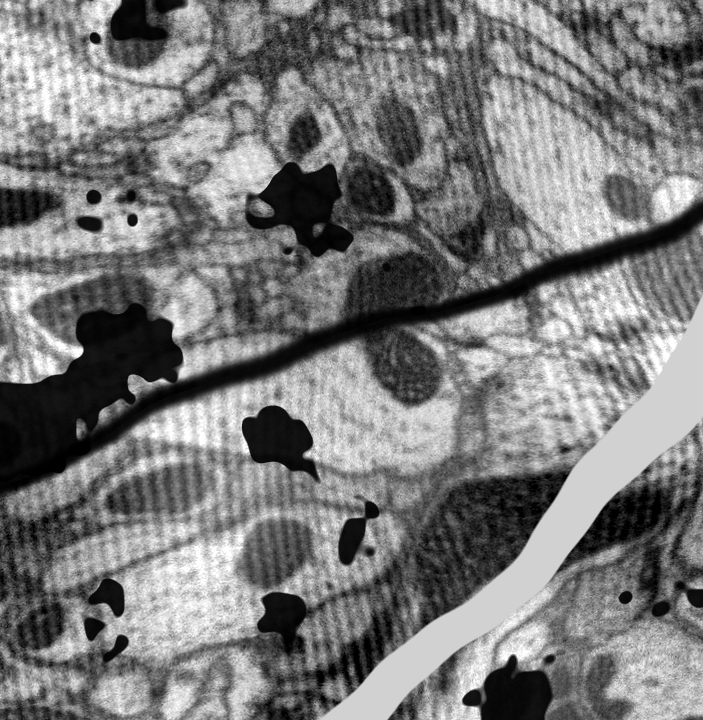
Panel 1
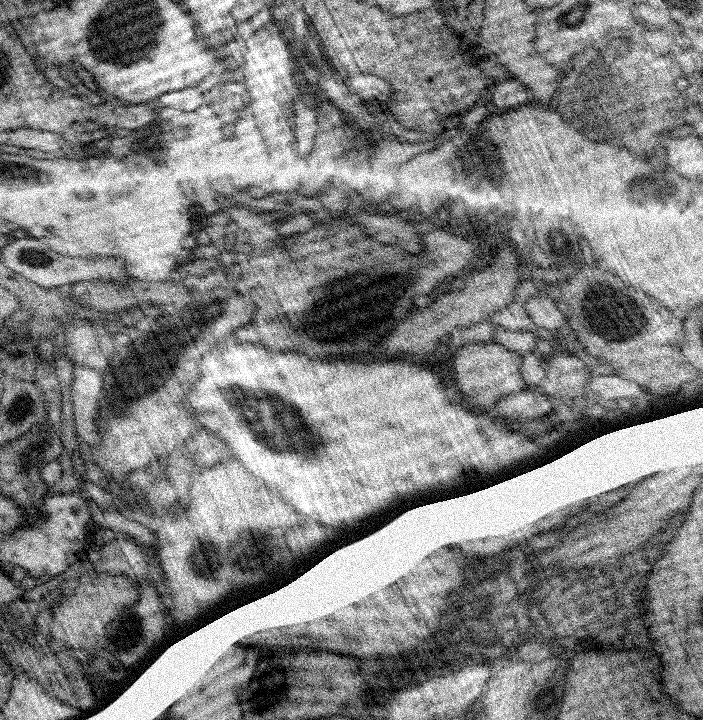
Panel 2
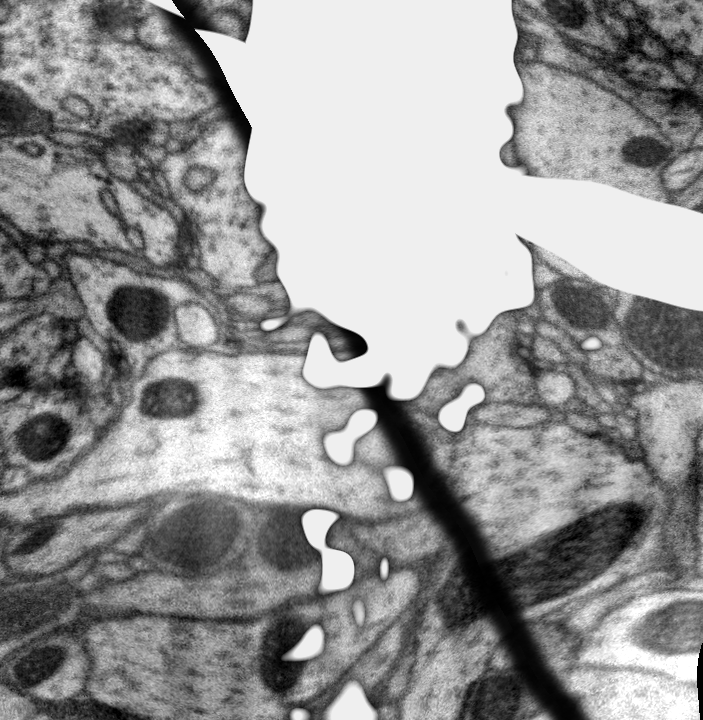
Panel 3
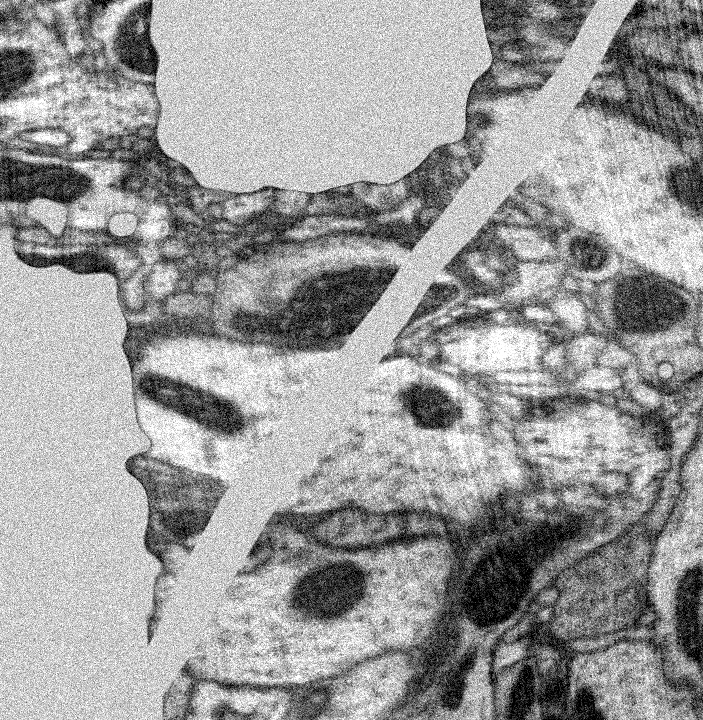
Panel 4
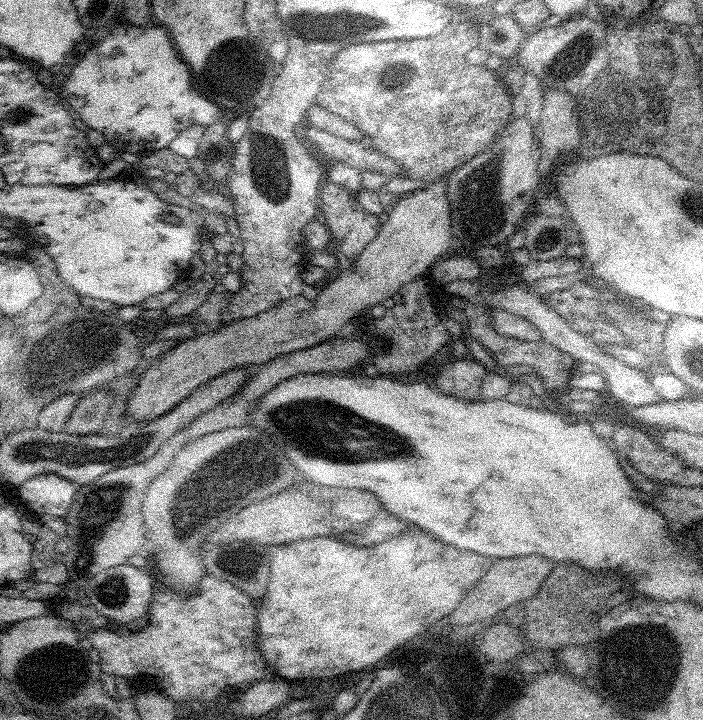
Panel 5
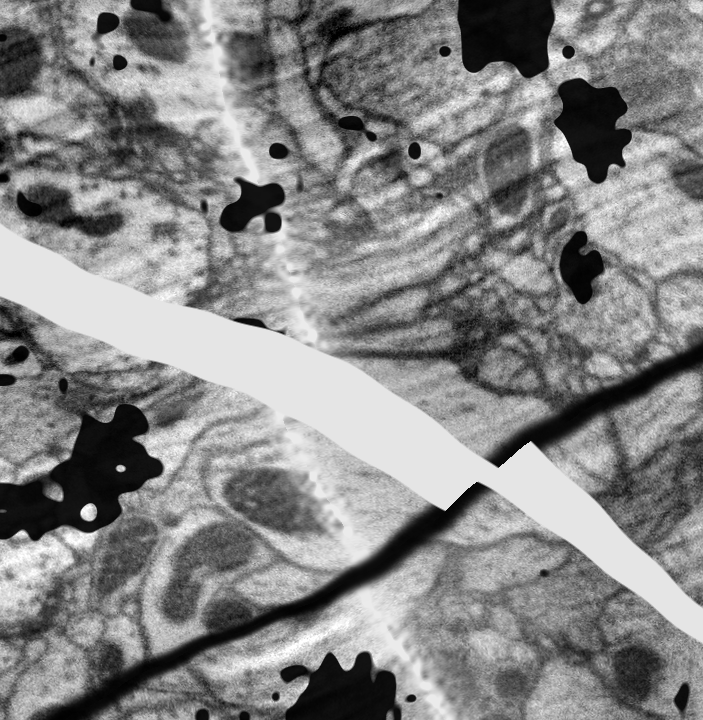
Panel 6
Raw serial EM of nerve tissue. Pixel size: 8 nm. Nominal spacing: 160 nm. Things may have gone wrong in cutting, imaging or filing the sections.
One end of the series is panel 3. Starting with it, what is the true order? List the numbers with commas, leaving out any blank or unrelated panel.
3, 1, 4, 2, 6, 5

